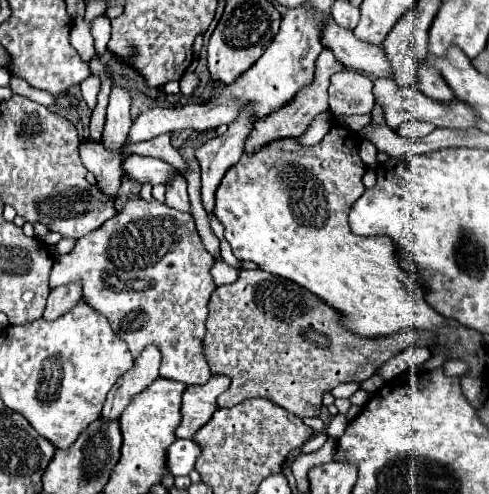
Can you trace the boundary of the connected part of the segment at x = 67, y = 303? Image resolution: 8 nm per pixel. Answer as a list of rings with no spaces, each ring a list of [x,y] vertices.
[[[80,282],[62,284],[62,286],[54,288],[48,296],[48,306],[44,310],[44,318],[56,320],[62,312],[68,312],[80,298],[82,298],[82,284]]]

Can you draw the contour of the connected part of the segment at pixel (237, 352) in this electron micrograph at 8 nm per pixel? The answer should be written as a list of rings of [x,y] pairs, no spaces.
[[[246,270],[246,276],[238,276],[234,284],[218,286],[210,296],[206,336],[202,344],[210,372],[224,374],[232,380],[228,390],[218,396],[220,408],[232,408],[244,402],[246,398],[262,396],[270,398],[284,410],[290,410],[300,418],[306,418],[320,414],[322,396],[332,388],[336,388],[338,384],[364,382],[372,374],[376,374],[376,370],[394,354],[410,348],[412,344],[418,346],[430,344],[430,340],[432,340],[430,334],[418,330],[402,330],[386,338],[362,340],[352,332],[346,332],[346,328],[338,324],[338,314],[306,288],[286,278],[268,274],[264,270]]]

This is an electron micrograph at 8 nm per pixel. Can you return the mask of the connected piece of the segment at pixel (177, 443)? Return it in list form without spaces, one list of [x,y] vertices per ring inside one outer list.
[[[174,440],[166,450],[166,468],[170,468],[174,476],[188,476],[190,470],[194,470],[198,456],[200,448],[194,440]]]

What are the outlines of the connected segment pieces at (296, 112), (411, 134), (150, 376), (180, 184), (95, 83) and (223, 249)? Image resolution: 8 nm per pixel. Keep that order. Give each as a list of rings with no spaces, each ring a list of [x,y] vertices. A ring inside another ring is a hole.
[[[322,50],[318,62],[316,62],[316,74],[314,74],[314,84],[310,88],[304,88],[302,92],[298,92],[298,98],[294,98],[290,104],[286,104],[286,108],[280,108],[278,112],[274,112],[274,116],[268,116],[266,120],[260,120],[258,124],[254,124],[252,132],[246,138],[244,144],[244,152],[246,154],[254,154],[258,152],[262,146],[274,142],[274,140],[282,140],[282,138],[298,138],[300,134],[304,134],[304,130],[308,128],[308,124],[312,122],[312,118],[320,112],[324,112],[328,108],[328,84],[330,84],[330,76],[334,72],[344,70],[338,60],[334,60],[334,54],[330,50]]]
[[[412,120],[412,122],[404,122],[400,128],[398,128],[398,134],[404,136],[404,138],[422,138],[426,134],[430,134],[434,128],[434,124],[430,122],[418,122],[418,120]]]
[[[150,344],[134,358],[134,366],[116,380],[102,410],[104,420],[118,418],[126,404],[130,404],[132,396],[142,392],[142,388],[148,388],[154,382],[154,378],[158,378],[158,366],[160,350],[154,344]]]
[[[182,176],[178,180],[166,184],[166,202],[164,204],[170,206],[170,208],[176,208],[176,210],[192,214],[190,198],[188,198],[188,192],[186,192],[186,180]]]
[[[91,74],[80,83],[80,90],[86,104],[93,111],[97,104],[97,95],[100,90],[100,80]]]
[[[220,241],[220,254],[226,263],[236,268],[238,272],[242,271],[241,261],[234,256],[227,241]]]

